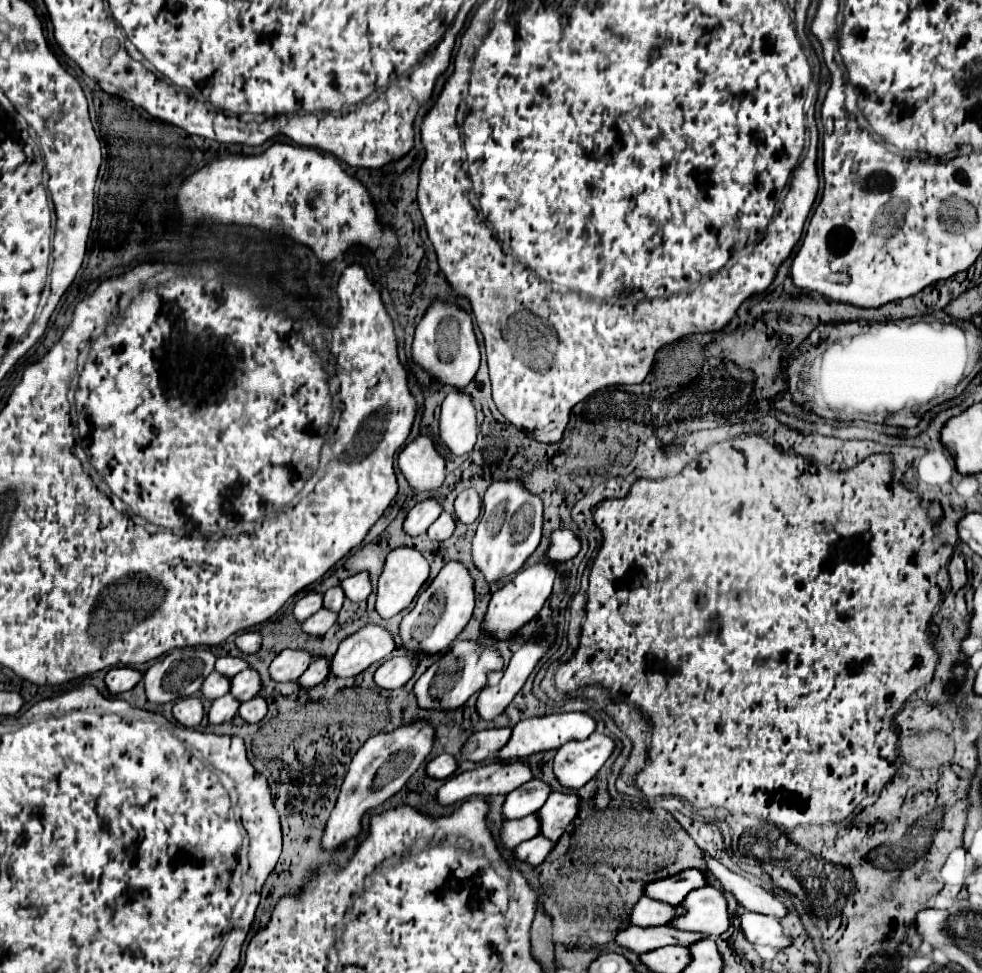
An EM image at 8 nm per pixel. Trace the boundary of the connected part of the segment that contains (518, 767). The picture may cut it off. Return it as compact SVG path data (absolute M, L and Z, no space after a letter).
M492 763L446 779L436 793L436 801L440 805L454 805L474 795L506 795L530 779L532 771L526 763Z

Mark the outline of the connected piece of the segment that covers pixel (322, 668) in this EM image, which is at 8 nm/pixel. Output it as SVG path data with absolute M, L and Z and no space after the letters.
M316 659L316 661L312 661L310 667L302 673L304 681L302 681L302 679L296 681L298 687L300 687L300 689L312 689L312 687L320 685L320 683L328 677L328 665L330 665L328 659Z

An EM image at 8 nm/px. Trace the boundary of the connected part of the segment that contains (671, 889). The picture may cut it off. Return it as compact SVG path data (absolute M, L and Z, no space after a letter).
M688 869L678 875L646 883L644 895L650 899L656 899L656 901L678 905L678 901L682 901L682 897L686 897L686 893L690 893L690 889L698 889L704 885L706 885L704 875L696 869Z

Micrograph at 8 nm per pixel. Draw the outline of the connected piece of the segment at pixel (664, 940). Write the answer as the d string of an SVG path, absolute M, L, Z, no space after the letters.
M628 925L624 929L618 929L614 935L614 943L630 949L632 953L648 953L652 949L664 947L664 945L690 945L690 941L698 941L704 935L696 933L682 933L678 929L670 929L668 925L656 925L656 927L638 927Z

